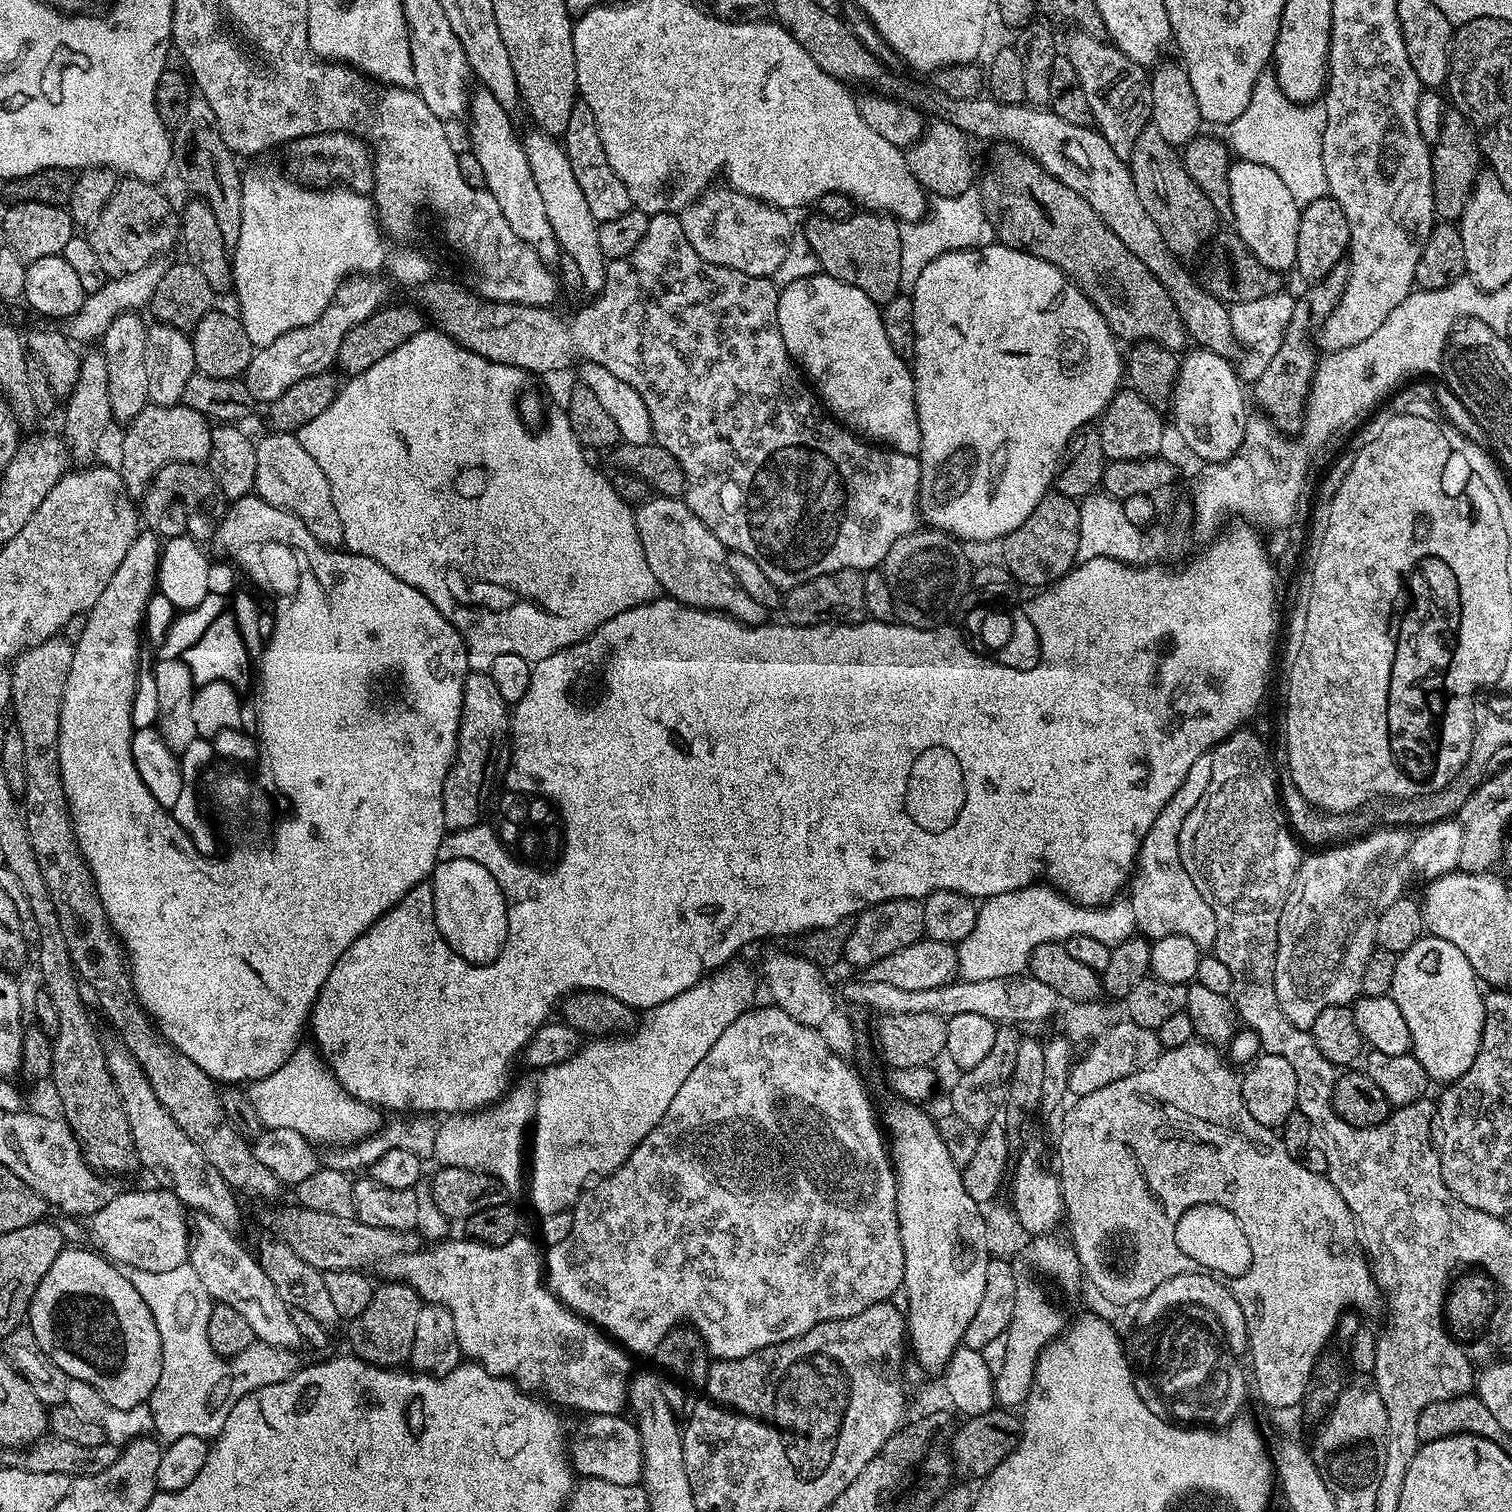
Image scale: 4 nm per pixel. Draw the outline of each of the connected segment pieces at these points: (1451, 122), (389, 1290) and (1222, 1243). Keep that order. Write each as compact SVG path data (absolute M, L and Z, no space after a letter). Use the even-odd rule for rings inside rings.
M1455 110L1445 111L1440 136L1436 143L1431 145L1430 151L1436 216L1444 222L1459 221L1466 202L1472 195L1472 185L1476 183L1477 175L1482 168L1482 153L1476 139L1476 131L1462 113Z
M384 1282L370 1298L370 1306L347 1325L348 1340L352 1343L351 1355L379 1368L395 1368L407 1365L412 1358L414 1329L418 1322L418 1310L422 1306L420 1295L409 1284Z
M1194 1204L1189 1205L1176 1221L1175 1226L1175 1244L1177 1247L1177 1267L1181 1271L1193 1270L1196 1274L1214 1276L1219 1274L1221 1277L1238 1278L1241 1275L1246 1278L1252 1269L1253 1248L1242 1230L1241 1224L1232 1211L1224 1207L1218 1207L1216 1204Z

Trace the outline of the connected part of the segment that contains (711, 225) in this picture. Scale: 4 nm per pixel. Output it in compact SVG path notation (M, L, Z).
M709 187L703 196L679 213L682 230L686 230L686 239L689 240L690 246L694 246L694 250L698 250L698 254L702 254L706 262L714 262L730 270L742 270L742 274L751 276L775 277L778 266L782 266L782 258L786 258L786 250L790 246L794 231L792 220L788 217L791 215L783 208L775 208L765 200L756 200L752 196L742 194L734 187L716 187Z

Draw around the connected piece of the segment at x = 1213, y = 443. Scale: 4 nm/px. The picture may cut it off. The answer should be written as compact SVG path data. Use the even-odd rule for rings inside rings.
M1196 346L1193 352L1185 351L1176 369L1176 385L1172 391L1170 413L1176 423L1176 432L1184 439L1184 444L1205 465L1222 464L1242 446L1250 413L1244 409L1244 388L1233 361L1225 356L1214 354L1210 350Z

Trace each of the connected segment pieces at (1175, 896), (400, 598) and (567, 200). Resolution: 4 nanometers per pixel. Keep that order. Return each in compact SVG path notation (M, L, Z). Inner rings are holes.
M1204 755L1190 766L1190 774L1186 774L1186 782L1178 786L1174 798L1166 802L1162 814L1154 818L1154 826L1140 843L1140 853L1136 856L1136 867L1130 881L1130 899L1134 906L1136 927L1149 941L1155 942L1168 935L1181 935L1197 944L1201 950L1212 950L1218 938L1218 918L1214 918L1211 904L1198 894L1198 886L1194 886L1194 878L1186 874L1186 866L1182 866L1180 853L1180 835L1182 822L1198 806L1198 798L1206 794L1206 786L1210 782L1210 773L1214 770L1211 755Z
M249 494L241 500L231 501L227 505L228 513L219 517L214 531L214 541L224 552L240 552L243 548L271 544L279 546L284 543L294 552L296 566L296 586L288 592L278 592L274 600L274 608L284 608L296 592L300 592L300 584L304 584L304 576L312 576L312 584L320 588L320 596L328 606L328 632L332 632L332 652L328 652L328 676L324 676L324 684L312 684L312 688L320 688L324 696L320 696L320 704L316 704L316 712L308 712L308 704L296 712L296 716L280 716L280 724L284 724L284 736L280 736L280 764L276 764L276 756L272 756L268 748L268 736L258 736L258 762L261 770L266 770L270 776L278 778L278 794L286 794L288 802L288 820L284 826L278 828L276 838L276 864L248 864L242 870L228 870L226 874L217 876L210 867L206 858L195 856L193 843L185 825L172 817L171 811L155 801L153 794L142 782L138 770L135 768L134 758L131 754L133 727L131 722L132 699L135 696L138 665L136 659L140 656L140 636L136 631L142 628L142 617L145 615L150 597L156 584L157 562L160 559L161 541L155 532L141 530L136 533L134 542L122 562L118 562L118 570L110 578L110 582L102 590L98 602L87 613L85 629L81 637L75 642L72 649L72 665L70 674L66 678L64 687L64 701L60 706L60 725L58 726L58 740L56 742L56 757L60 763L60 777L64 787L64 798L68 802L68 814L72 817L72 832L76 836L76 845L88 864L92 881L96 884L96 893L108 916L123 951L126 953L127 963L130 965L130 979L132 991L141 1009L150 1017L151 1023L163 1039L173 1044L194 1066L224 1086L240 1086L245 1082L261 1080L274 1070L278 1070L292 1057L301 1043L300 1035L305 1035L306 1025L312 1015L312 1006L316 1003L316 995L322 990L323 982L320 976L330 978L330 970L338 962L338 958L350 947L353 940L359 935L356 932L336 932L336 936L344 936L344 940L324 940L324 932L316 932L320 940L312 940L312 932L300 932L302 922L324 922L326 926L338 920L344 928L366 931L373 922L382 918L398 903L412 888L425 883L431 877L438 861L440 860L440 846L444 843L446 829L444 815L442 814L442 790L452 769L452 761L456 754L456 735L460 729L460 706L464 693L464 678L470 669L468 666L468 649L464 647L464 640L458 630L426 598L426 594L419 592L414 586L402 582L390 570L386 570L376 560L369 556L361 556L347 550L326 548L319 544L302 526L302 522L292 512L285 508L274 506L266 502L261 496ZM292 802L300 810L298 816L292 816ZM216 882L220 888L212 896L212 887ZM292 918L298 922L292 928Z
M532 130L528 137L524 136L522 143L530 162L530 174L534 174L534 186L538 186L542 194L546 218L550 218L550 230L554 230L561 252L570 254L578 262L583 291L599 294L604 289L606 261L598 246L598 222L594 214L590 214L590 205L582 195L578 178L574 178L574 170L570 170L570 158L564 153L563 143L539 130Z

